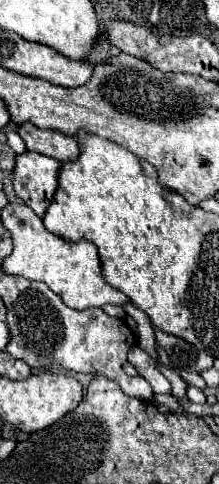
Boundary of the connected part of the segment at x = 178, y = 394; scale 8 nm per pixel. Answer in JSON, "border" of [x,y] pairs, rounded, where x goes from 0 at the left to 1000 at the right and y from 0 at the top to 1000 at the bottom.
{"border":[[[731,750],[731,762],[740,762],[740,771],[758,775],[758,783],[776,787],[781,793],[781,814],[785,818],[804,820],[804,824],[831,824],[849,812],[849,791],[795,771],[795,767],[776,767],[776,762],[758,762],[740,750]]]}

